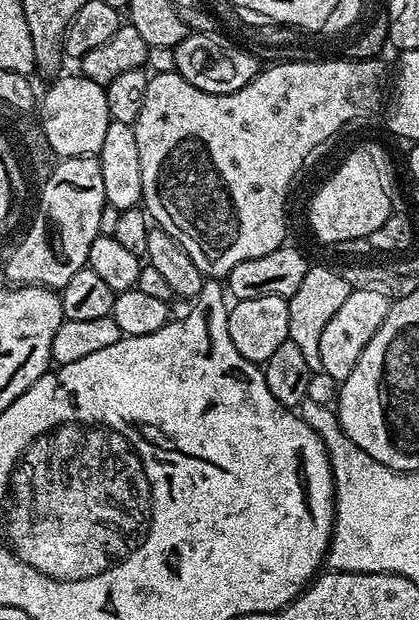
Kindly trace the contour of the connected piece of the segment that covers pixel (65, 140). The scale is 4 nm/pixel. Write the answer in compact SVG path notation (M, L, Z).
M60 75L45 93L38 105L38 120L44 130L50 150L57 158L91 157L99 154L106 139L106 127L112 122L106 107L104 86L86 79L82 75L64 77Z

